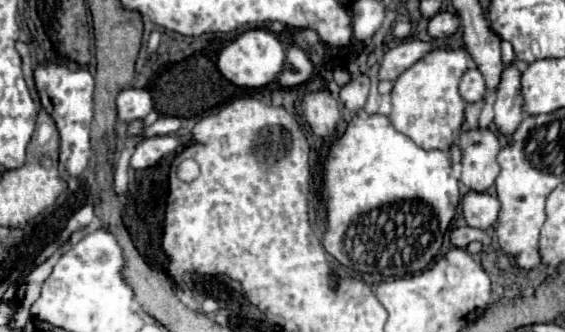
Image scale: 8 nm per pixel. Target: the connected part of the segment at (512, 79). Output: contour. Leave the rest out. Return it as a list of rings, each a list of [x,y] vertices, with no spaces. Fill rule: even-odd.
[[[515,66],[505,68],[501,76],[501,84],[497,88],[497,100],[495,100],[495,126],[499,134],[511,136],[517,126],[523,120],[523,110],[521,110],[521,74]]]

